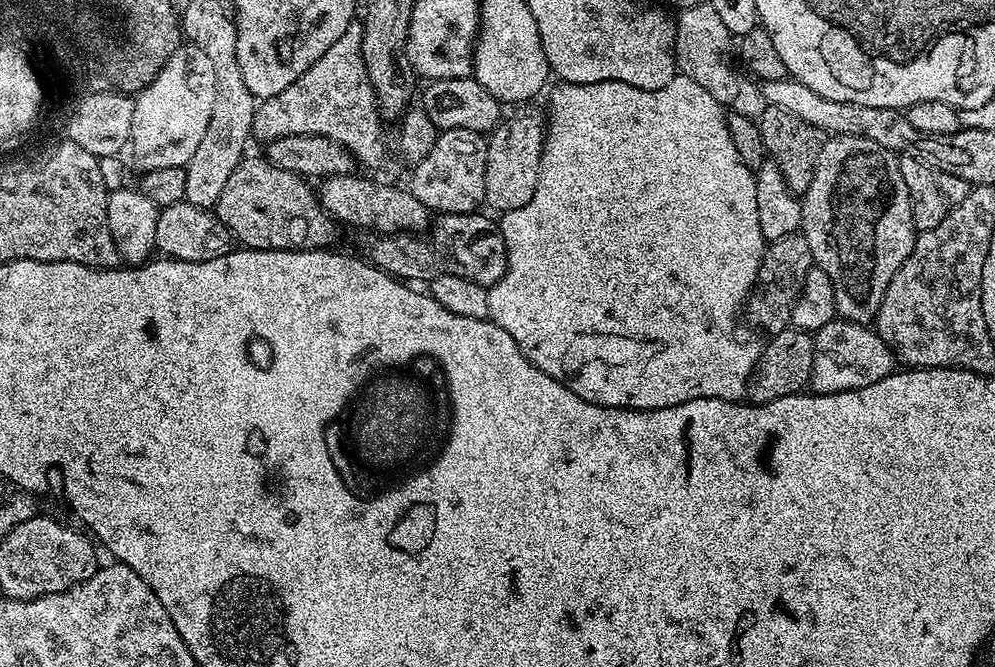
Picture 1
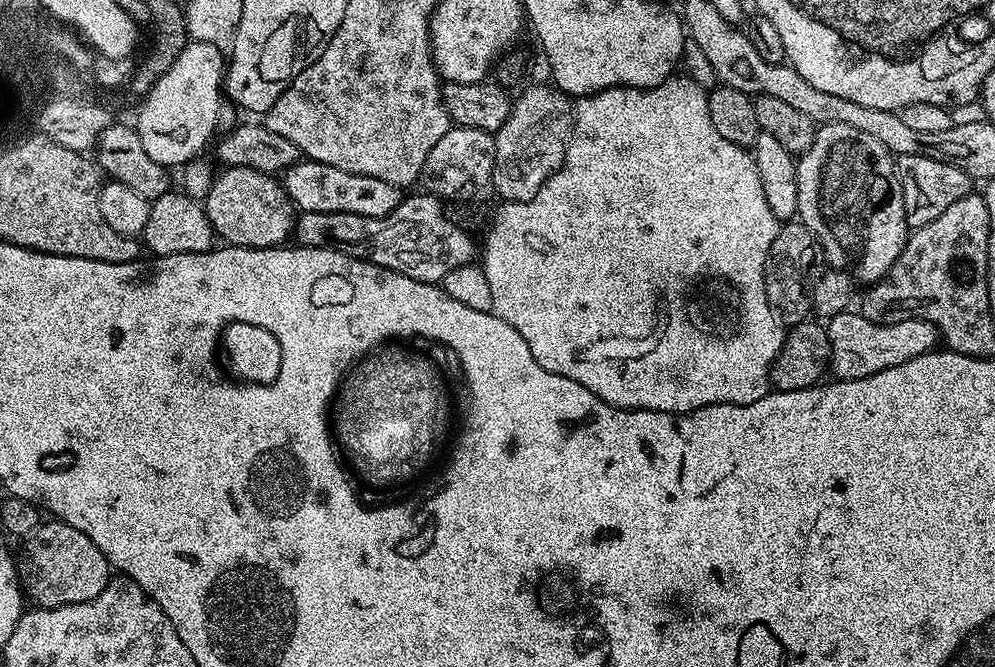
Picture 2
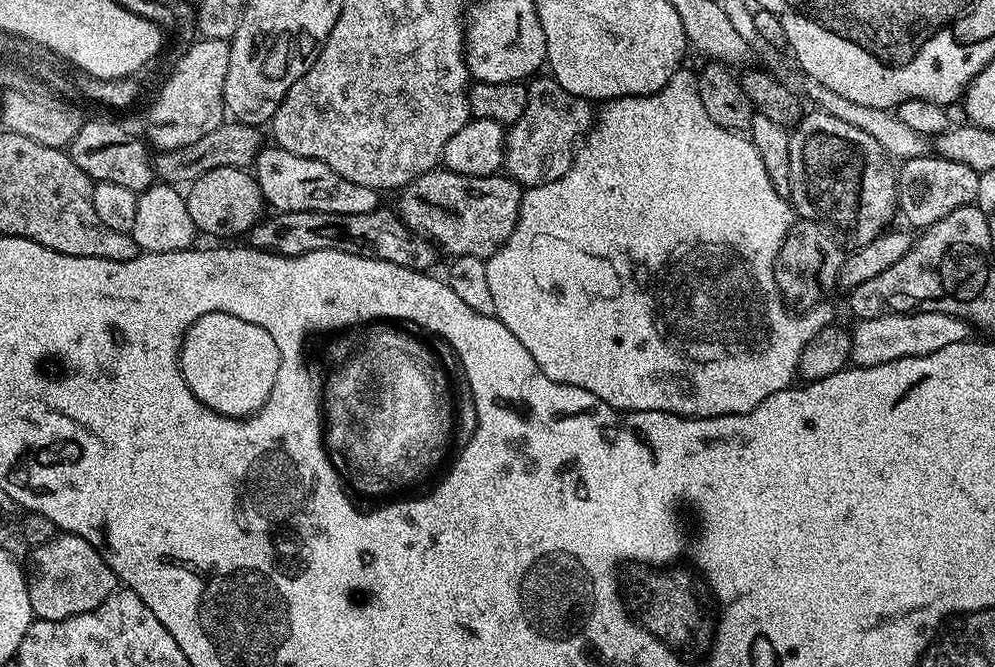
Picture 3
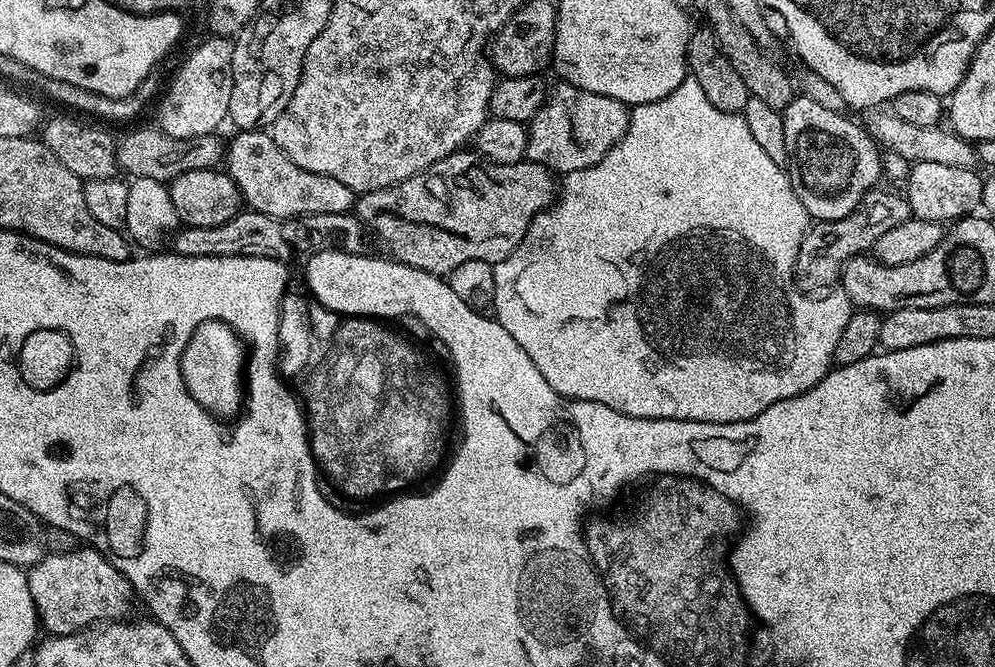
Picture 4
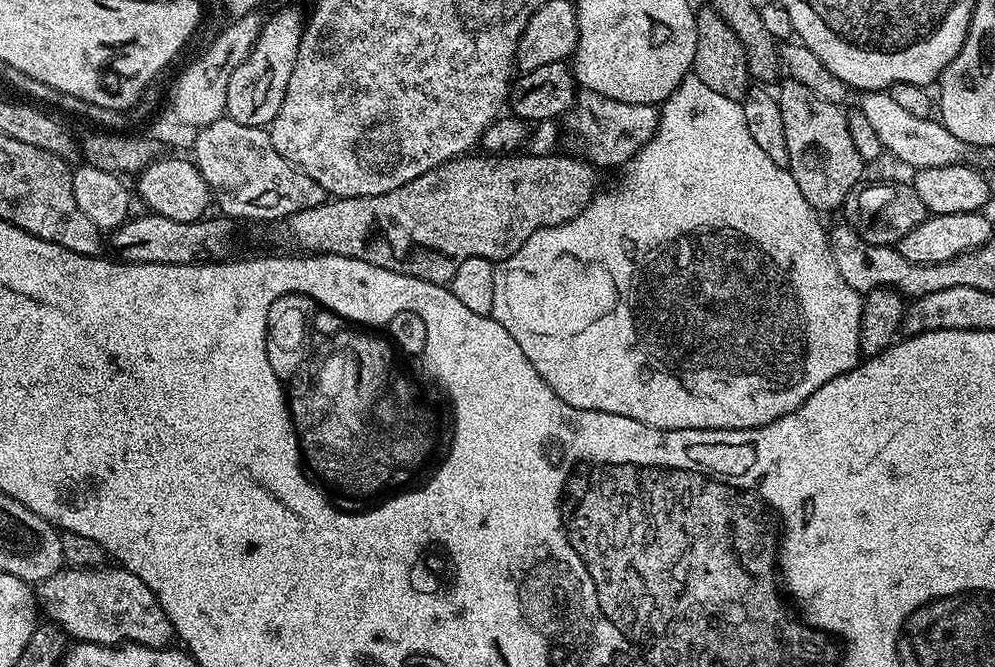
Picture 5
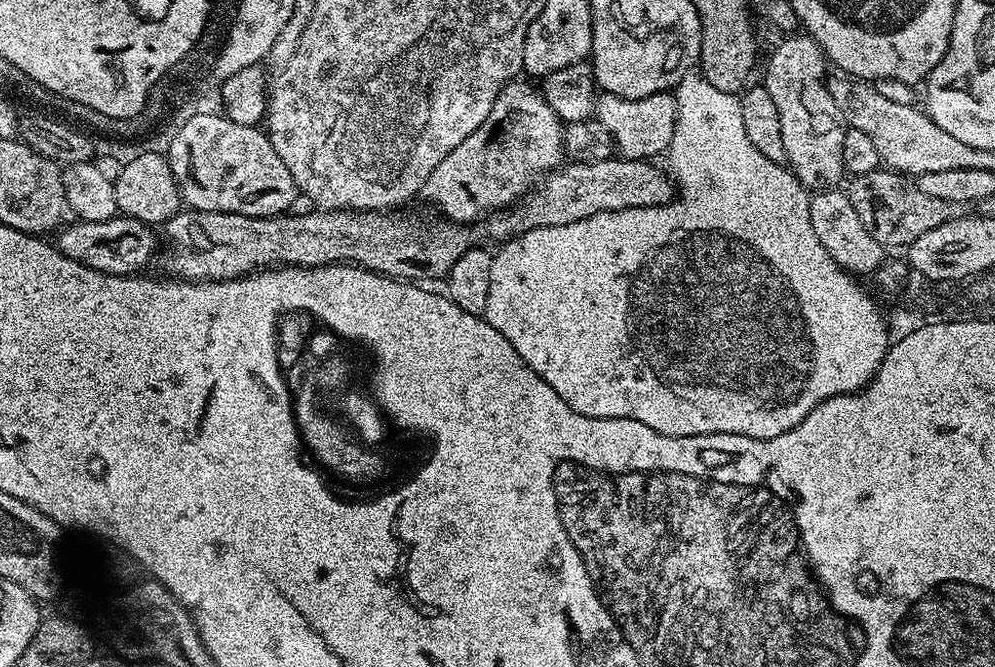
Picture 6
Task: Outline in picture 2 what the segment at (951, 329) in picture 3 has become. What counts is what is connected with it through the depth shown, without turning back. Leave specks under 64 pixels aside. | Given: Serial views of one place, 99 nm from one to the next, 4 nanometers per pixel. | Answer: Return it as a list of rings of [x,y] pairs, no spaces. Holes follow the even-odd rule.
[[[859,311],[839,312],[826,324],[830,338],[830,372],[835,379],[853,380],[870,378],[878,370],[890,370],[890,366],[902,366],[910,358],[933,351],[938,344],[936,327],[925,320],[903,320],[893,324],[870,322]]]

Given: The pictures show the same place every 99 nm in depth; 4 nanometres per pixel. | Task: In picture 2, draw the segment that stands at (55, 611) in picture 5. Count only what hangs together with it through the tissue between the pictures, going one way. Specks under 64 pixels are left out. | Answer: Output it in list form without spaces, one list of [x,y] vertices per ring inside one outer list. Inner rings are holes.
[[[57,519],[51,523],[41,523],[23,541],[24,553],[18,556],[18,579],[23,595],[27,599],[29,596],[37,608],[70,606],[98,598],[110,579],[110,565],[102,550],[98,550],[82,530],[74,530],[74,526]]]

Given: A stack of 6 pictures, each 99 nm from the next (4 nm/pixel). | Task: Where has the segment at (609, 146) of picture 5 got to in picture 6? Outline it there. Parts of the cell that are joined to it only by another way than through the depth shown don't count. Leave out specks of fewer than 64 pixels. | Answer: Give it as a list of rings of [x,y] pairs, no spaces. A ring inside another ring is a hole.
[[[671,91],[631,100],[605,92],[596,97],[596,116],[612,135],[615,151],[625,160],[648,160],[667,153],[678,118],[676,97]]]

